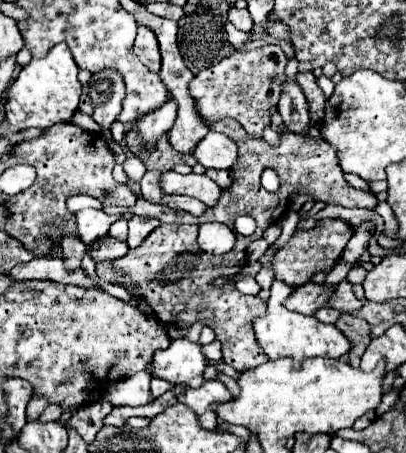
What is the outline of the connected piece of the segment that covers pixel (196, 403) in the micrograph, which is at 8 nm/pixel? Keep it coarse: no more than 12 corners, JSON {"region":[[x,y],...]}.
{"region":[[220,380],[200,388],[176,384],[178,402],[208,430],[218,426],[212,404],[232,400]]}

